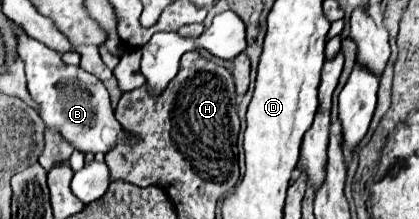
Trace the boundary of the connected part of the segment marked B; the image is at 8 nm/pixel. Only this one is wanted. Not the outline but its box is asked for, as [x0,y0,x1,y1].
[19,35,135,153]

